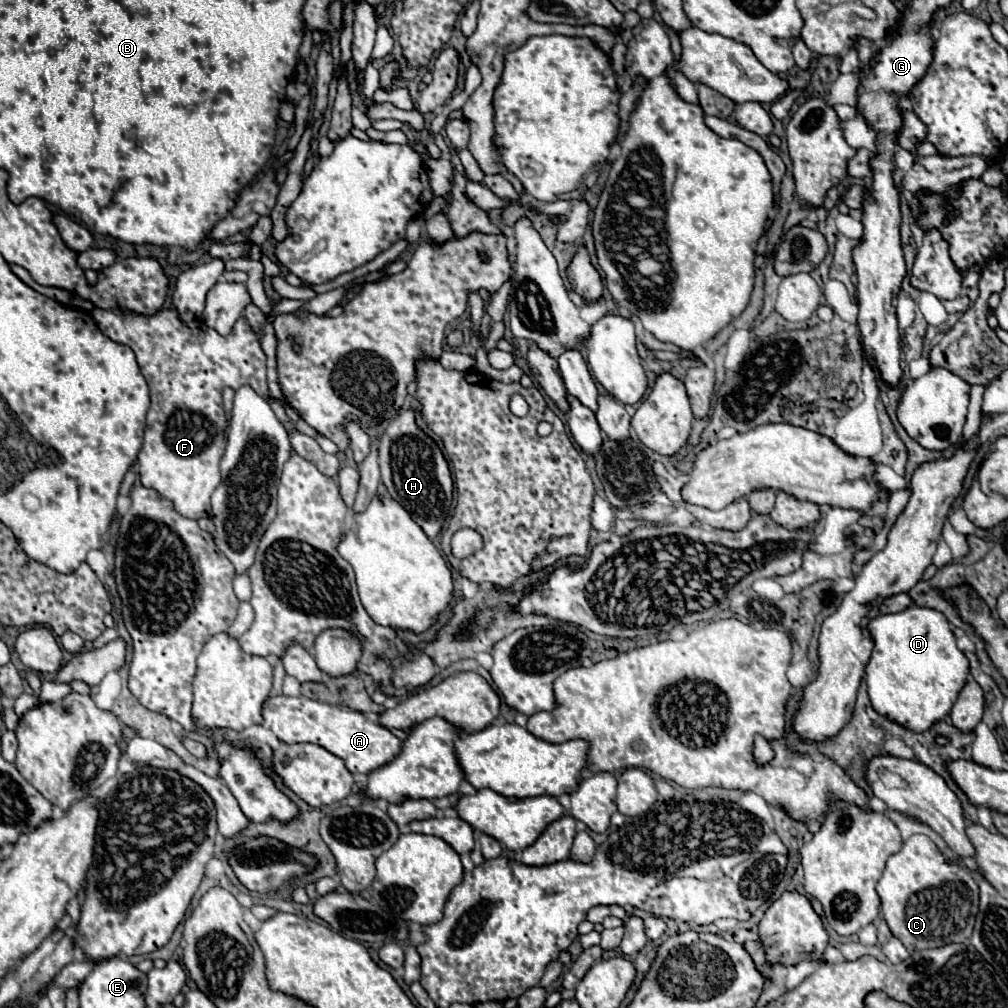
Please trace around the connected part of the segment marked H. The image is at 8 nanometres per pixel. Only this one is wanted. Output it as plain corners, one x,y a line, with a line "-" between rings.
412,410
400,414
388,424
378,446
378,464
382,482
390,494
432,540
440,534
452,504
452,476
446,458
438,446
416,426

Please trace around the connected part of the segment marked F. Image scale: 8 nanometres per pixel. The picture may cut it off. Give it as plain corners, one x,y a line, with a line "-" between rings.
92,310
94,320
98,322
100,330
112,338
114,342
126,344
134,350
142,376
150,386
150,410
146,418
144,430
144,444
138,454
138,472
140,482
146,488
156,490
162,498
170,500
174,510
184,518
198,520
210,514
210,494
220,484
220,458
226,448
226,416
222,410
222,390
240,386
252,386
264,400
278,402
284,406
282,400
268,396
266,384
266,354
260,348
258,336
250,328
246,318
240,318
228,336
220,336
212,328
188,326
184,324
176,310
160,310
158,314
144,316
144,314
130,314
130,310

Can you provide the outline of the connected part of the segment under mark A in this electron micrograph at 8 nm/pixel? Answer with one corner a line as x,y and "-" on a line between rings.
272,696
266,700
262,716
264,716
262,726
272,730
274,736
280,738
282,742
320,744
334,756
342,758
352,774
368,774
370,770
376,770
378,766
382,766
382,762
390,762
402,746
402,740
392,736
384,726
370,722
364,714
344,710
340,706
332,706
326,702
310,700
306,696
298,698

